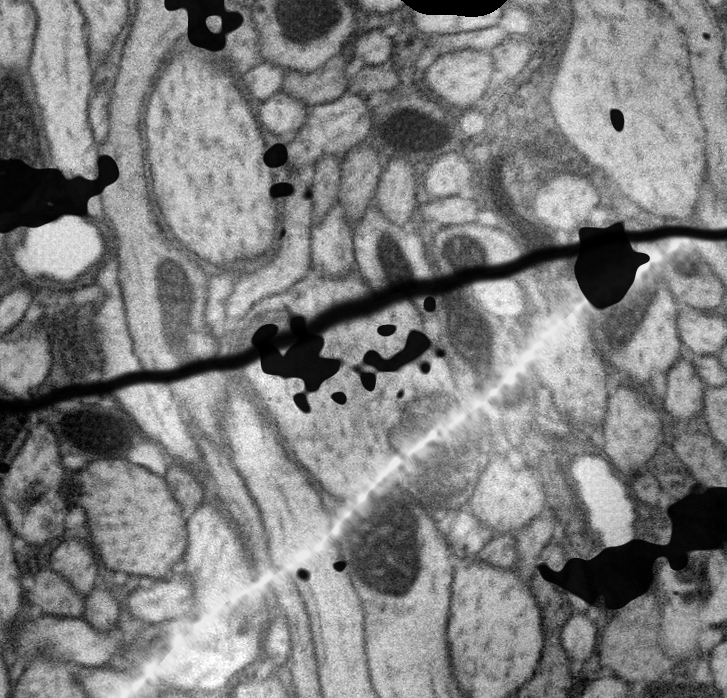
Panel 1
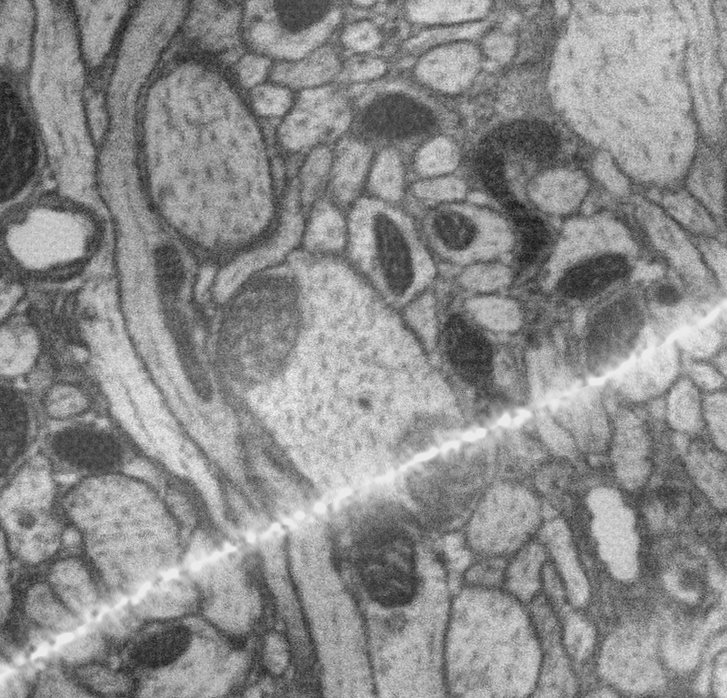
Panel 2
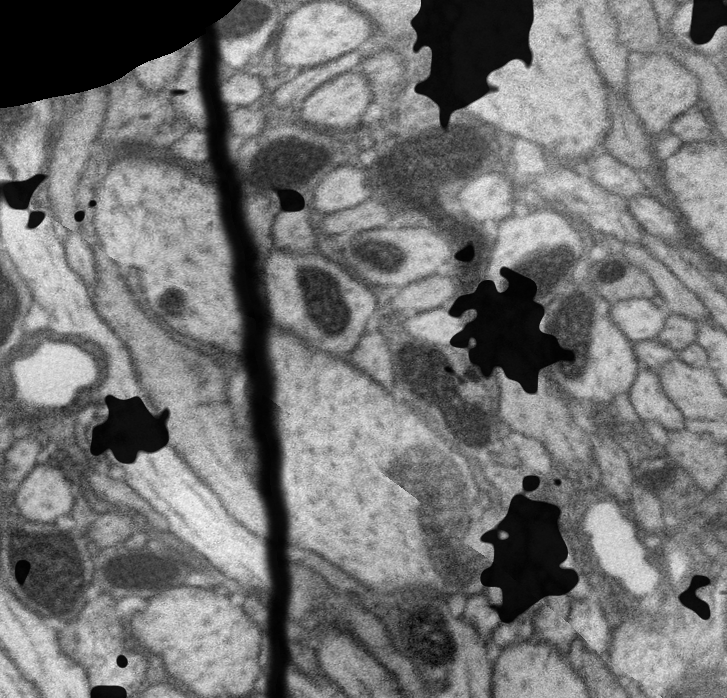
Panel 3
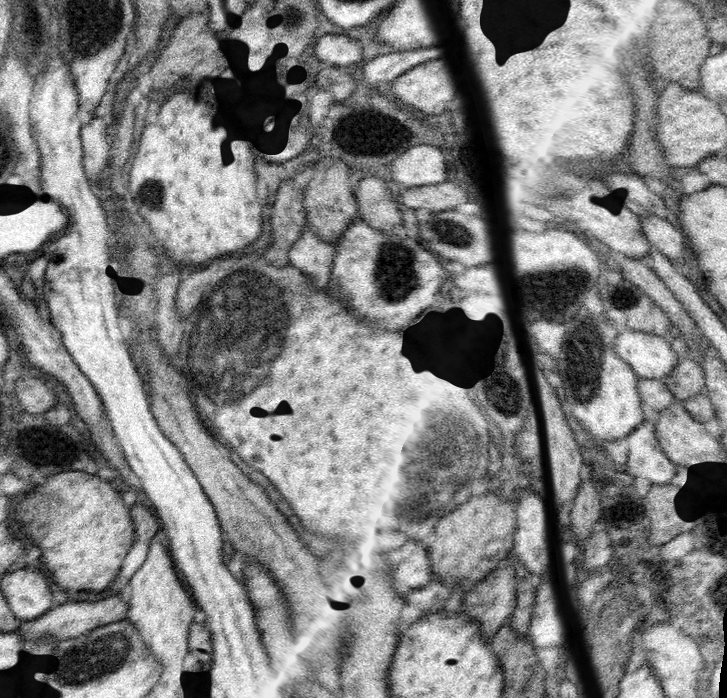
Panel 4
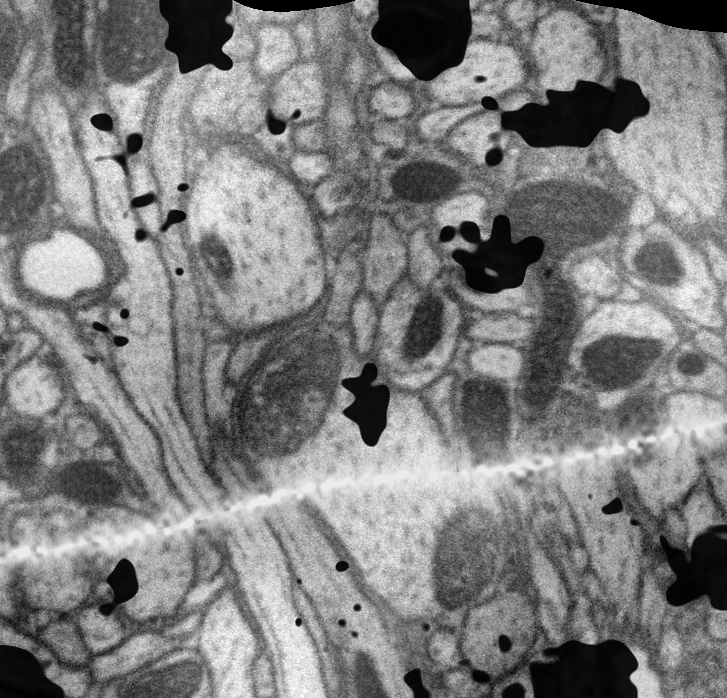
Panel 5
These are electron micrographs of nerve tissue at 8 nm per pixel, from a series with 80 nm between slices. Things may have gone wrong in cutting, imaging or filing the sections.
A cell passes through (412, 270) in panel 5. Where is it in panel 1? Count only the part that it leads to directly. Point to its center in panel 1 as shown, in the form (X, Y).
(395, 193)

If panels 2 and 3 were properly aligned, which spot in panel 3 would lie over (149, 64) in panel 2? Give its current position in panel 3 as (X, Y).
(84, 156)

